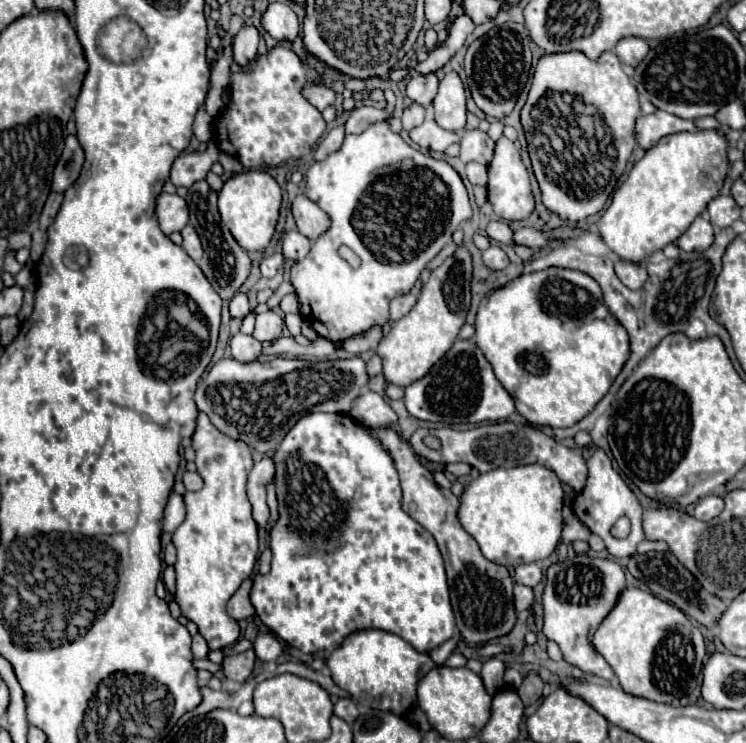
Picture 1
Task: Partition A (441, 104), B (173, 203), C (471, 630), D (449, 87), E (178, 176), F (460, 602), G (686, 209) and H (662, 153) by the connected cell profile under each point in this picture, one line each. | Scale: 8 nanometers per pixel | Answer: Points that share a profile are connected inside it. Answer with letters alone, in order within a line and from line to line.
A D
B
C F
E
G H

